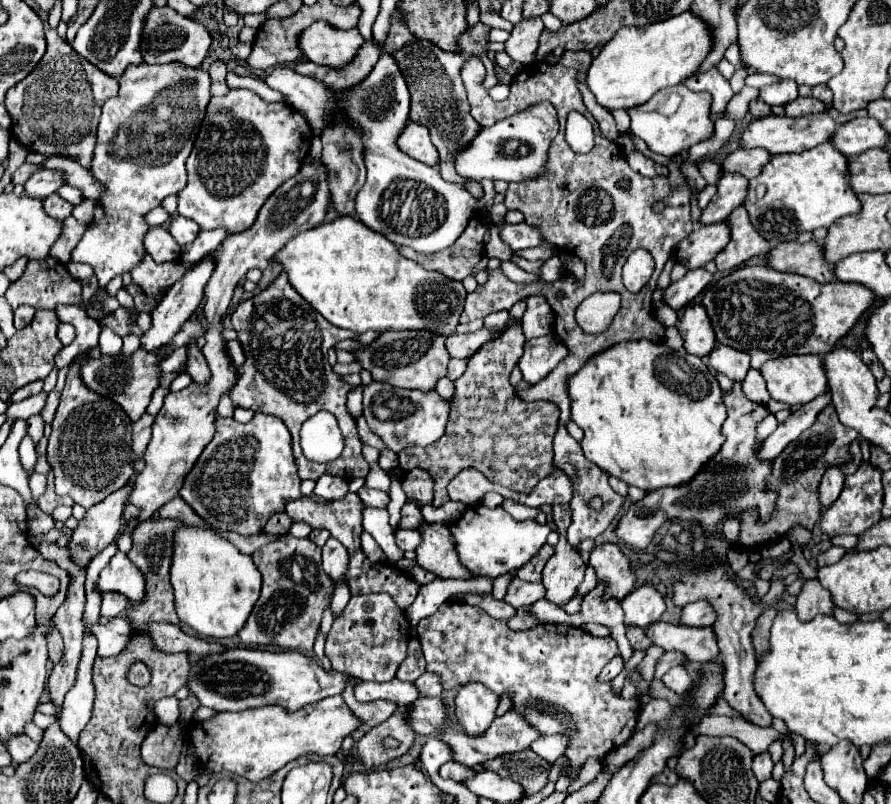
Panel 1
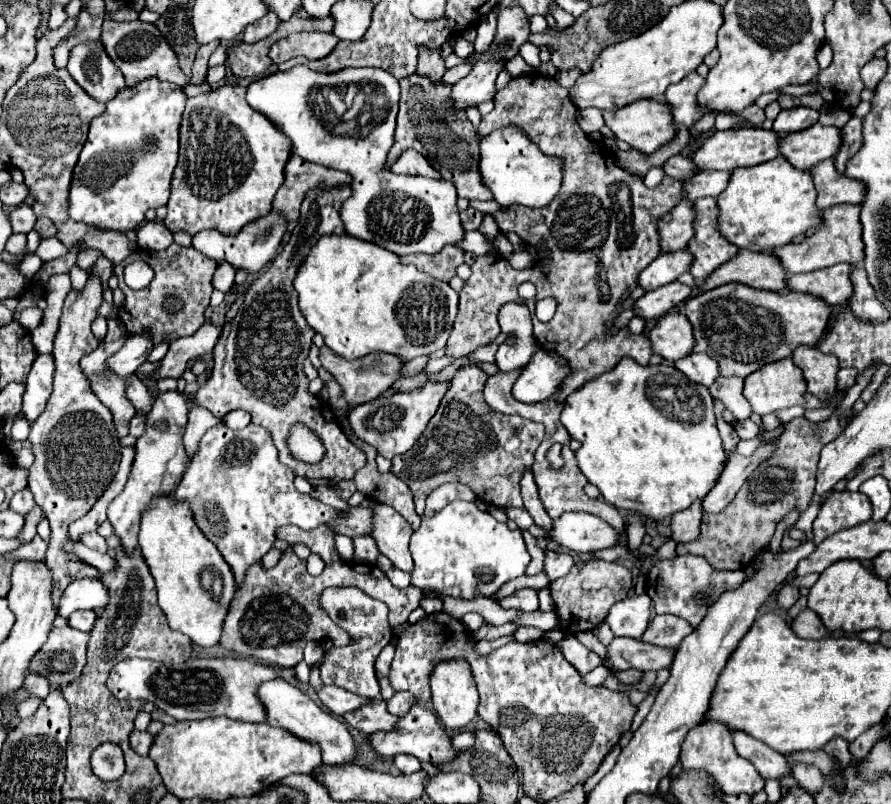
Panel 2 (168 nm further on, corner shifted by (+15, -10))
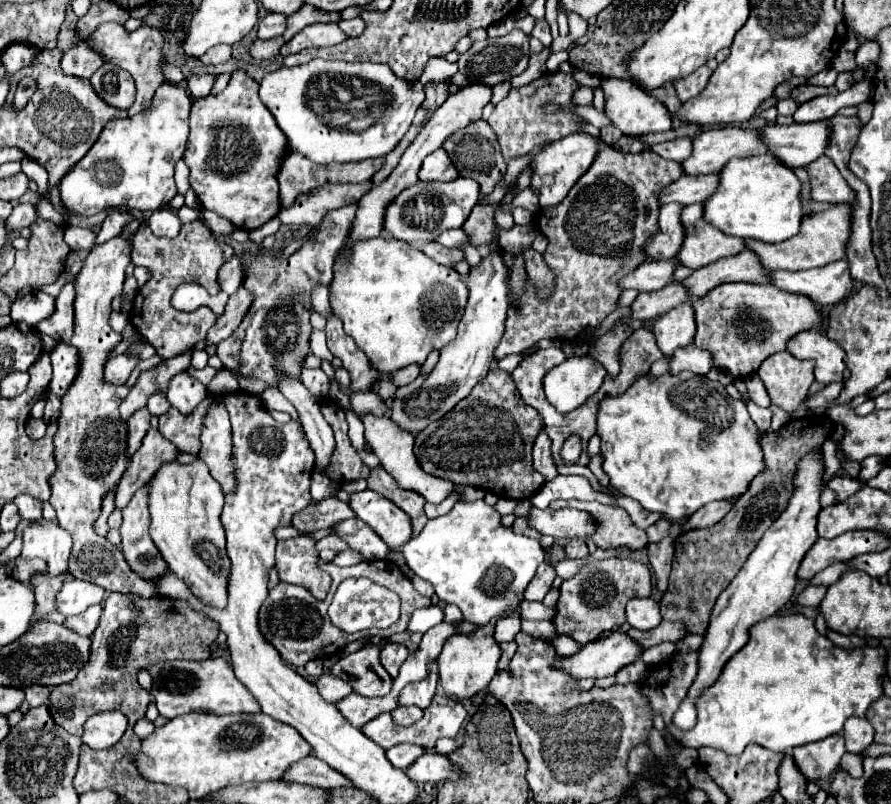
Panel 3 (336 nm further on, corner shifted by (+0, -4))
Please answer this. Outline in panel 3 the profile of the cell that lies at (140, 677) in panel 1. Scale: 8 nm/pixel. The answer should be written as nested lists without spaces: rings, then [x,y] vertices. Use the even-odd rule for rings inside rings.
[[[207,658],[201,662],[173,660],[159,662],[149,668],[155,686],[153,700],[163,718],[173,720],[187,712],[213,712],[213,714],[241,714],[241,712],[261,712],[253,694],[235,678],[231,664],[225,658]]]

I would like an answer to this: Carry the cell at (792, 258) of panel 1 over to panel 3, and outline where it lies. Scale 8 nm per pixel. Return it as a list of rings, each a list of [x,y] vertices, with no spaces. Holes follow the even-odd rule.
[[[745,248],[743,252],[711,262],[711,266],[697,268],[691,276],[681,280],[691,296],[699,298],[713,290],[719,284],[727,282],[753,282],[753,284],[769,284],[769,272],[763,272],[759,258]]]

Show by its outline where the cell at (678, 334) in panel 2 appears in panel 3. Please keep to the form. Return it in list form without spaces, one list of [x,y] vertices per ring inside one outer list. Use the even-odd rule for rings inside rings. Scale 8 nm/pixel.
[[[683,302],[663,314],[661,318],[655,320],[651,332],[655,334],[659,350],[669,356],[677,348],[687,346],[695,338],[695,316],[693,316],[693,306],[691,302]]]

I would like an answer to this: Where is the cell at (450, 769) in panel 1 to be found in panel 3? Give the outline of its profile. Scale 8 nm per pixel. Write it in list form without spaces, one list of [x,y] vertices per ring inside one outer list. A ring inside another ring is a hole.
[[[307,756],[307,758],[295,762],[295,766],[291,766],[291,770],[287,770],[287,774],[283,774],[281,780],[299,782],[299,784],[307,784],[307,786],[319,786],[319,788],[353,786],[345,776],[331,770],[323,760],[319,760],[315,756]]]

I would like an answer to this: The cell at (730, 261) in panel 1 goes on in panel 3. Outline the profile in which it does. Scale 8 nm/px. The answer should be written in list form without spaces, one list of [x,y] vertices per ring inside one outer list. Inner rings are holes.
[[[691,204],[681,210],[681,222],[685,228],[685,240],[677,254],[677,260],[687,268],[701,268],[719,258],[739,254],[745,242],[735,236],[727,236],[703,220],[703,204]]]

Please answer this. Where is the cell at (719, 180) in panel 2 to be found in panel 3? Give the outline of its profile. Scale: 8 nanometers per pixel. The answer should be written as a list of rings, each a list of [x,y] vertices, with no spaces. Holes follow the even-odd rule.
[[[709,174],[709,176],[683,176],[677,182],[671,182],[671,186],[665,186],[665,190],[659,192],[659,204],[669,204],[669,202],[677,202],[677,204],[697,204],[697,202],[705,202],[705,198],[709,198],[719,184],[719,176],[717,174]]]

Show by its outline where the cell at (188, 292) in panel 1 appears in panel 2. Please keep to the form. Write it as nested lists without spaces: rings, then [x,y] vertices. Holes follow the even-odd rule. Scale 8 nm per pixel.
[[[150,332],[128,336],[124,346],[114,356],[108,358],[108,368],[118,376],[130,376],[136,372],[136,368],[140,368],[140,364],[148,360],[152,350],[154,350],[154,344],[152,344]]]

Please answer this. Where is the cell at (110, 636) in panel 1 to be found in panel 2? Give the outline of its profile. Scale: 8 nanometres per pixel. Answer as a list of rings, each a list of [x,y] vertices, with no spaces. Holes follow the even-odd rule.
[[[54,628],[48,636],[48,642],[36,654],[30,664],[30,672],[44,674],[50,684],[54,686],[68,686],[72,680],[78,678],[86,664],[86,650],[88,650],[88,636],[90,632],[76,632],[74,628]]]

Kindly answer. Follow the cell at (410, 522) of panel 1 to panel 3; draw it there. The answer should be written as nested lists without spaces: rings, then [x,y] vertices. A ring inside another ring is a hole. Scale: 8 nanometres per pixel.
[[[325,498],[315,502],[315,506],[309,506],[307,510],[301,510],[295,514],[291,526],[301,532],[313,532],[321,528],[331,528],[337,522],[343,522],[347,518],[353,518],[353,510],[347,506],[347,502],[341,502],[339,498]]]

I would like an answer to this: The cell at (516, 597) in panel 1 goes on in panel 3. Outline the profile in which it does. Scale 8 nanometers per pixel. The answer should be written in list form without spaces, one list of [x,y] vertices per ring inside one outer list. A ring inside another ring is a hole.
[[[541,562],[535,578],[529,582],[529,586],[525,590],[525,600],[543,600],[543,596],[551,590],[555,576],[557,576],[555,568],[547,562]]]

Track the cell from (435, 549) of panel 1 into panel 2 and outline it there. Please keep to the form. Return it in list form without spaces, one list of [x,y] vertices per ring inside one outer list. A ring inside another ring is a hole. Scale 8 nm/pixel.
[[[384,504],[374,510],[374,530],[372,538],[376,538],[380,552],[392,560],[392,564],[404,572],[412,572],[412,556],[408,552],[408,544],[412,538],[412,526],[394,510]]]

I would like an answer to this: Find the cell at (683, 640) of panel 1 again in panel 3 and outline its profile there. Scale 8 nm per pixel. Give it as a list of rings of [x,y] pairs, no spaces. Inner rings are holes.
[[[613,632],[611,636],[587,642],[573,656],[561,656],[557,662],[553,662],[553,666],[575,680],[605,678],[639,660],[641,652],[643,648],[639,648],[627,634]]]

